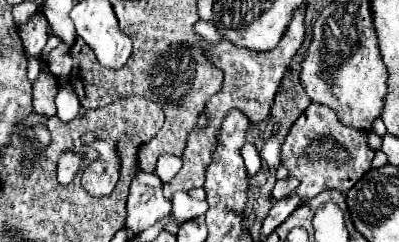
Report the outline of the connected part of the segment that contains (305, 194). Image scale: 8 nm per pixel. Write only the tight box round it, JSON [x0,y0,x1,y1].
[281,103,375,199]

